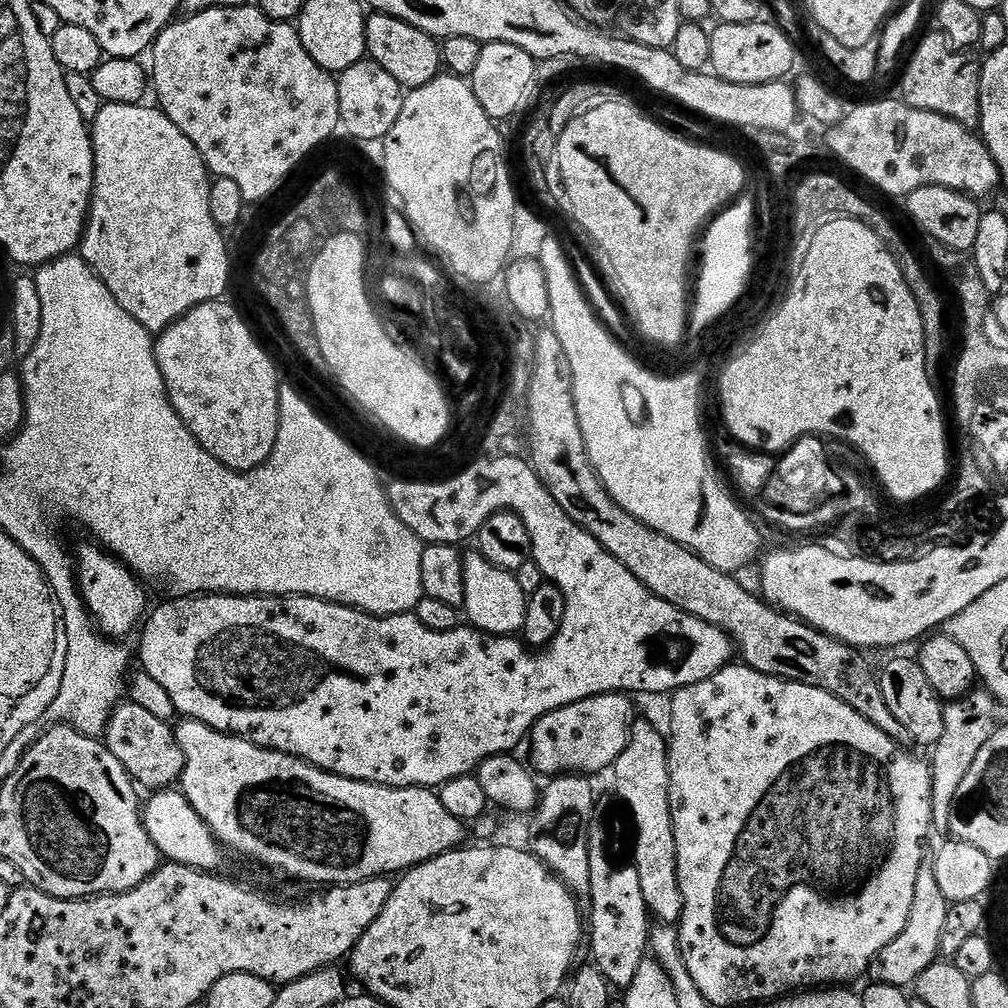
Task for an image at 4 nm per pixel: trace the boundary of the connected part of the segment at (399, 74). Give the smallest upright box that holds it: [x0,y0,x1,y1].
[366,12,442,90]

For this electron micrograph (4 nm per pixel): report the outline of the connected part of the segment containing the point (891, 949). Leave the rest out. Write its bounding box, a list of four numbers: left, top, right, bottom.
[867,862,948,989]

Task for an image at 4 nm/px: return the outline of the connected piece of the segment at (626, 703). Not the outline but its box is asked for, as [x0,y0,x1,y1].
[530,692,638,778]

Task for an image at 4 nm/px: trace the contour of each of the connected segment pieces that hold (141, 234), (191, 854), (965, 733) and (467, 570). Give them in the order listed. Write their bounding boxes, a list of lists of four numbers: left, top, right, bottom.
[[78,103,230,334],[142,790,226,873],[930,686,998,829],[462,550,529,636]]

